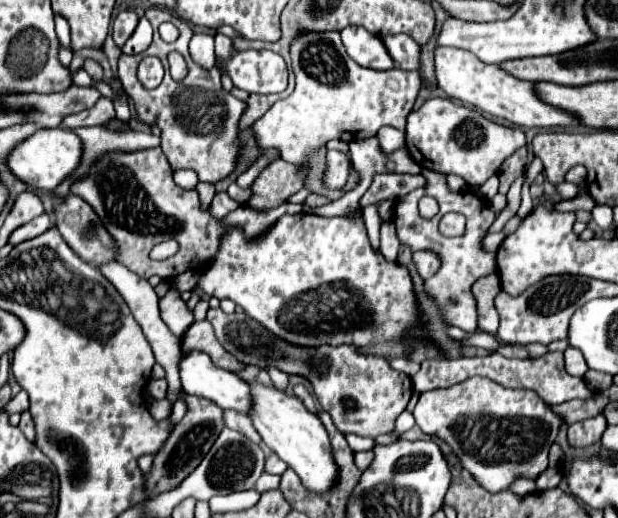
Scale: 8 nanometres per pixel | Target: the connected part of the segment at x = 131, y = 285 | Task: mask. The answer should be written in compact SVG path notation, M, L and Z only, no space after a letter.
M105 262L105 264L101 264L101 266L99 266L99 272L117 288L117 292L123 296L123 300L125 300L127 306L131 308L133 318L137 320L137 324L141 326L145 338L149 340L149 344L151 344L151 348L153 348L155 360L167 370L167 376L165 376L165 380L169 382L167 398L169 398L171 402L175 402L175 400L177 400L177 392L181 390L179 372L177 372L177 364L179 364L179 356L181 356L181 344L179 344L179 338L167 328L167 324L165 324L165 322L161 320L161 316L159 316L159 298L157 298L153 286L151 286L145 278L137 276L135 272L127 270L123 264L117 264L117 262Z

